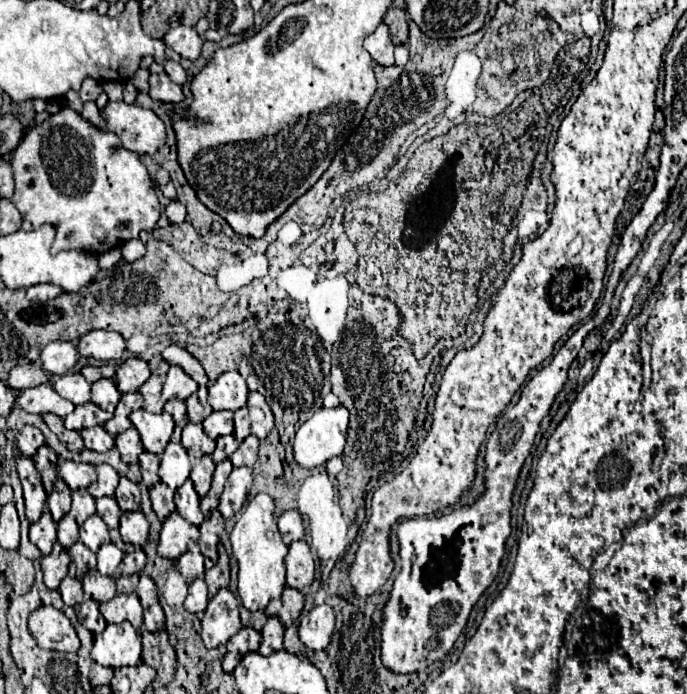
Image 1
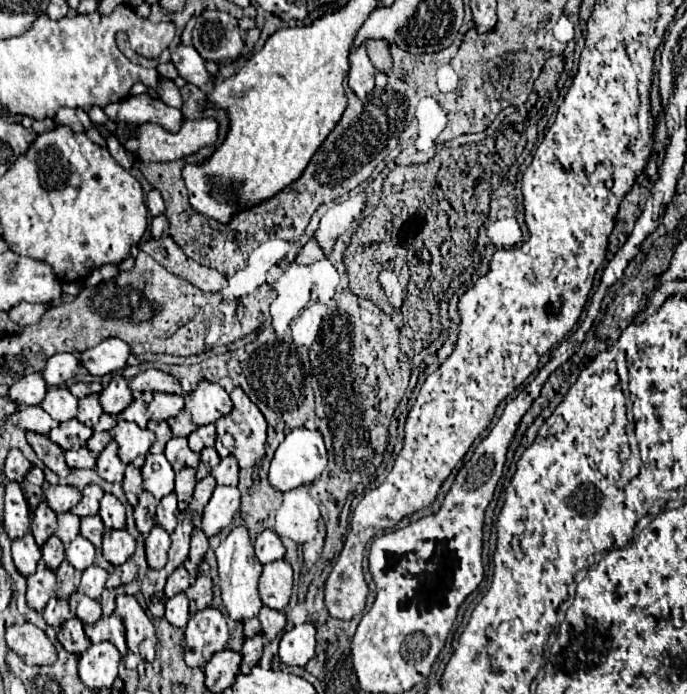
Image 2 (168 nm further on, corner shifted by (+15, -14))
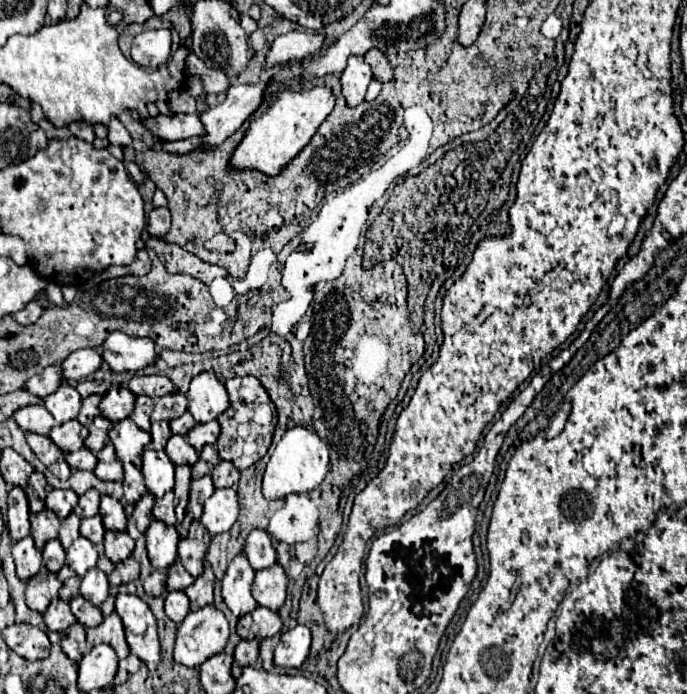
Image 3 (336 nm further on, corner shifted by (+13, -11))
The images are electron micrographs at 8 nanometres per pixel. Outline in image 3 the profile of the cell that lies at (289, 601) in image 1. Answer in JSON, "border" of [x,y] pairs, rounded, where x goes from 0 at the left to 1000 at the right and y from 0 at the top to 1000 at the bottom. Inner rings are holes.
{"border":[[[374,875],[374,878],[365,883],[365,889],[368,889],[368,898],[377,901],[377,909],[374,909],[374,918],[377,918],[377,921],[397,918],[397,915],[403,915],[403,912],[409,909],[409,903],[412,903],[406,886],[403,886],[400,880],[389,878],[389,875]]]}

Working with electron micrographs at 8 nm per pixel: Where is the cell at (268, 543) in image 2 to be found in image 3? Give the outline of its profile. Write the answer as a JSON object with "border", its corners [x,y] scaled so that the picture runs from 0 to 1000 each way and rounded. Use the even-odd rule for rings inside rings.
{"border":[[[371,762],[371,765],[362,768],[354,797],[357,797],[360,808],[365,811],[365,817],[368,817],[371,823],[389,820],[389,817],[400,814],[400,808],[403,808],[400,791],[397,791],[397,785],[394,785],[394,774],[392,774],[392,768],[383,765],[383,762]]]}

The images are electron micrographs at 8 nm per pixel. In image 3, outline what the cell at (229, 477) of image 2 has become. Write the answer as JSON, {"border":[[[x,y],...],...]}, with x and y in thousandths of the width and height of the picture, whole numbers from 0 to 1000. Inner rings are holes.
{"border":[[[319,664],[307,679],[313,702],[342,702],[348,693],[348,679],[336,664]]]}

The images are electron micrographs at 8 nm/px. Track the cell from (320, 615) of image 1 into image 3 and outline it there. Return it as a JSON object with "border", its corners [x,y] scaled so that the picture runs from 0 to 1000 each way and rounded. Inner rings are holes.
{"border":[[[432,901],[409,915],[409,924],[400,935],[400,958],[415,964],[435,964],[450,944],[453,929],[453,909],[444,901]]]}

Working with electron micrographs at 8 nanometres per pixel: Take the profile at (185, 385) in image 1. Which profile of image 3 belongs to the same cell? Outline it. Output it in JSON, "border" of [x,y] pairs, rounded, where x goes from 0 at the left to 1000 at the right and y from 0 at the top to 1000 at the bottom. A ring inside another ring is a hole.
{"border":[[[261,563],[237,569],[226,575],[226,589],[220,595],[220,607],[249,607],[263,601],[272,592],[272,572]]]}

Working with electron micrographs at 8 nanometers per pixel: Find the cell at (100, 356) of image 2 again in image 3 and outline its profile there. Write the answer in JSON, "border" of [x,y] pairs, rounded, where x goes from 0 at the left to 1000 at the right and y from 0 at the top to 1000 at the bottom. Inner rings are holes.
{"border":[[[176,477],[162,480],[150,494],[147,506],[150,520],[164,535],[202,535],[214,526],[223,526],[229,517],[223,488],[188,486]]]}

